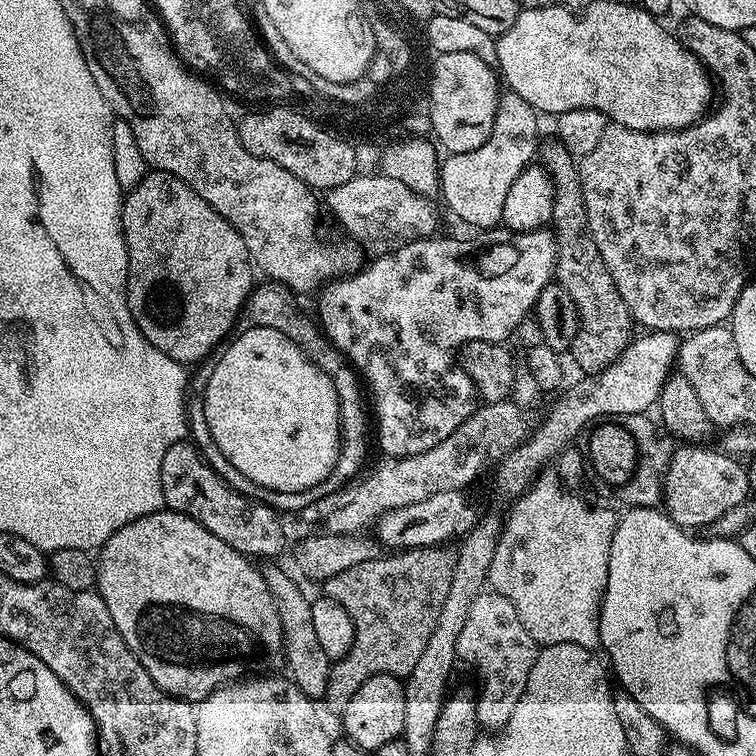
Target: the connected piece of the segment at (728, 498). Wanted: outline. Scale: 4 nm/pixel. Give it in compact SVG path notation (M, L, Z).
M684 442L673 451L668 472L664 475L663 511L685 530L707 529L726 510L749 499L747 467L737 457L729 456L723 450L715 452L708 446L696 442Z

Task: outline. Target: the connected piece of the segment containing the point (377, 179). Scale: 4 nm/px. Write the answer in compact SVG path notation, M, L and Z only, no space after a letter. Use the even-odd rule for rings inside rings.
M358 174L342 186L327 189L326 196L327 215L329 212L340 223L341 230L348 235L345 237L356 242L392 239L396 242L416 242L421 238L435 237L432 235L440 224L440 216L429 197L420 196L398 178L383 174L368 177Z

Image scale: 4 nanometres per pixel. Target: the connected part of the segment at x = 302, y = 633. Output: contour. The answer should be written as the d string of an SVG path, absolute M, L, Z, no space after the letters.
M267 569L264 580L270 586L270 594L278 606L278 618L282 622L284 635L283 667L288 667L287 675L293 684L302 690L302 694L313 698L320 698L327 693L328 679L330 678L330 662L322 650L322 646L314 631L314 621L311 618L312 600L301 590L295 579L278 569Z

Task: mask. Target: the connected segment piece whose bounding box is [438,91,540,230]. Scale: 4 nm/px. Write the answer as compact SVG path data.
M505 91L500 97L491 137L477 151L451 153L443 159L438 192L458 219L478 230L497 227L501 223L507 191L537 155L540 146L538 119L536 108L518 98L518 94Z

